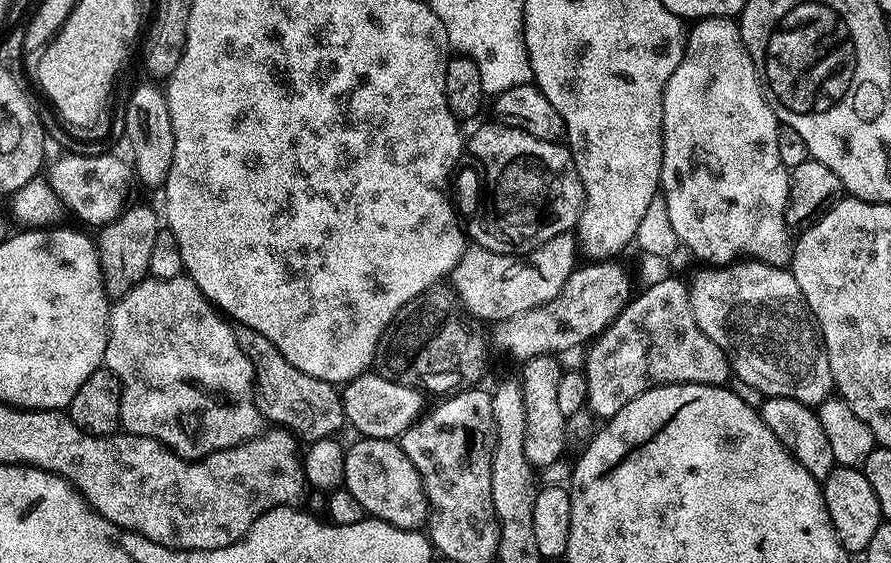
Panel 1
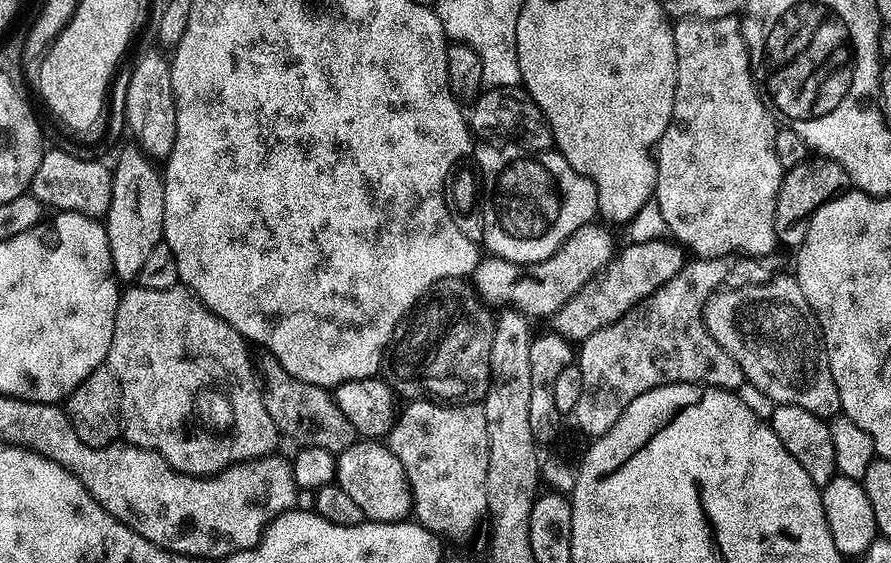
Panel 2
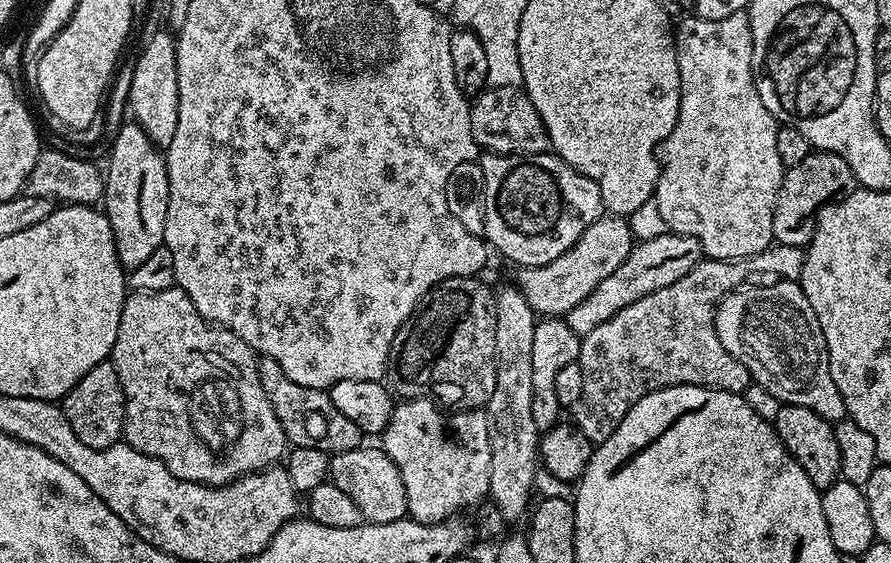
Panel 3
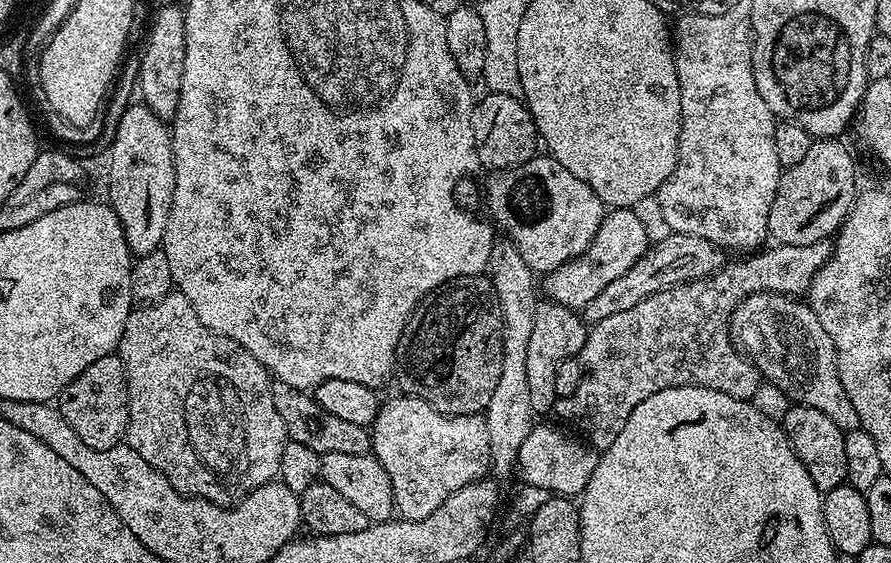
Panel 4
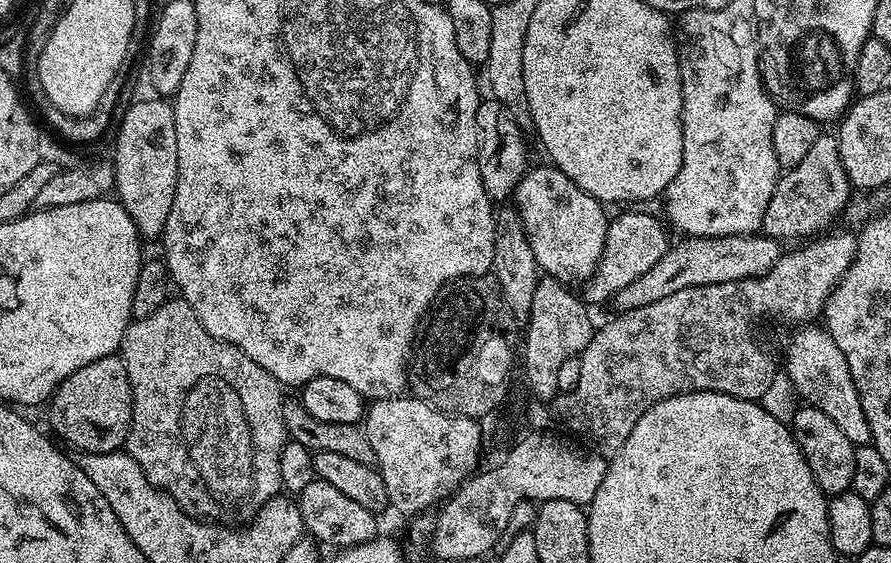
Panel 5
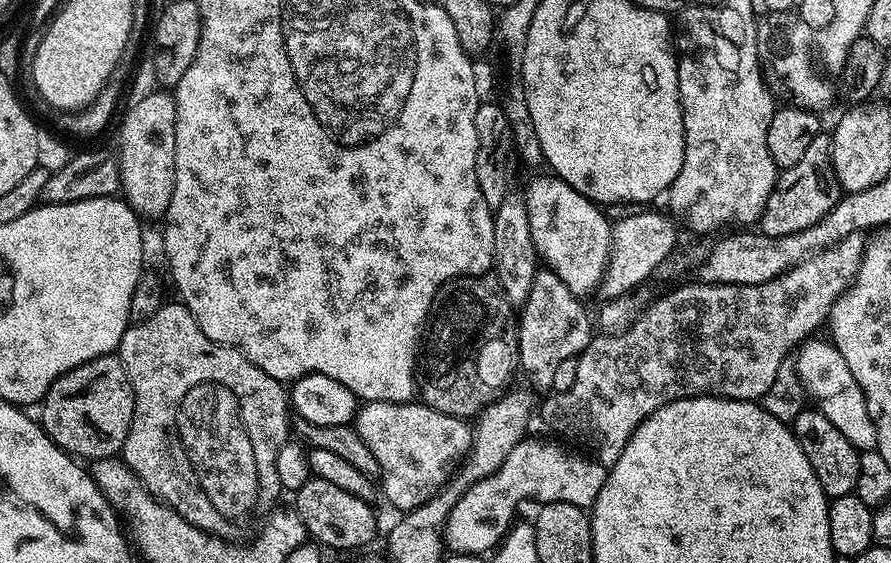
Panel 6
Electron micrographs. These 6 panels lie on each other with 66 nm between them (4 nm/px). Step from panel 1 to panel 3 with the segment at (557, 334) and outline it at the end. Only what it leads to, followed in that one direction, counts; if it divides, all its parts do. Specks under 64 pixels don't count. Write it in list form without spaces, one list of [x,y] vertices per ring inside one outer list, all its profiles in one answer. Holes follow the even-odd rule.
[[[671,230],[661,237],[633,243],[626,262],[622,262],[622,266],[618,266],[614,274],[602,278],[602,282],[598,282],[598,286],[594,286],[594,290],[590,290],[590,294],[586,294],[586,298],[568,312],[566,319],[570,330],[574,330],[574,334],[581,338],[590,334],[590,330],[602,326],[602,322],[610,322],[610,318],[614,318],[618,310],[626,310],[626,306],[638,302],[638,298],[646,298],[646,294],[662,290],[662,286],[670,286],[678,282],[678,278],[690,274],[690,270],[699,264],[701,259],[700,243],[689,236],[681,236],[678,239],[676,233]],[[655,248],[661,248],[668,255],[668,260],[640,260],[643,252],[652,252]]]

